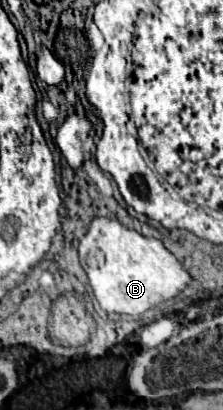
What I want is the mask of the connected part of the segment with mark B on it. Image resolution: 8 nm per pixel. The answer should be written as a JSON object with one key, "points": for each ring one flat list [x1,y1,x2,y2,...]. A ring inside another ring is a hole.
{"points":[[94,217,78,251,94,297,106,313,140,317,144,311,178,297,190,283,188,271,162,245,162,241,130,231,114,219]]}

